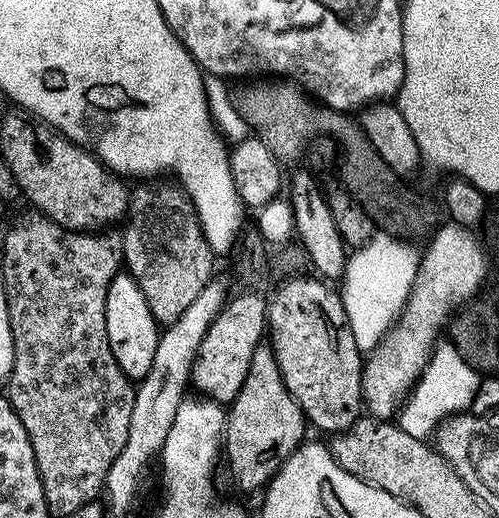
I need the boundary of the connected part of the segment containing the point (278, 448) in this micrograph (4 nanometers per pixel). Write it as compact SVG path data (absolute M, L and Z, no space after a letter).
M272 345L257 346L251 356L251 368L243 380L243 388L239 388L228 407L223 435L223 458L224 461L229 461L229 474L237 481L238 488L260 491L276 474L277 469L297 451L298 446L306 441L305 426L307 427L305 413L281 379L281 369L273 355Z

